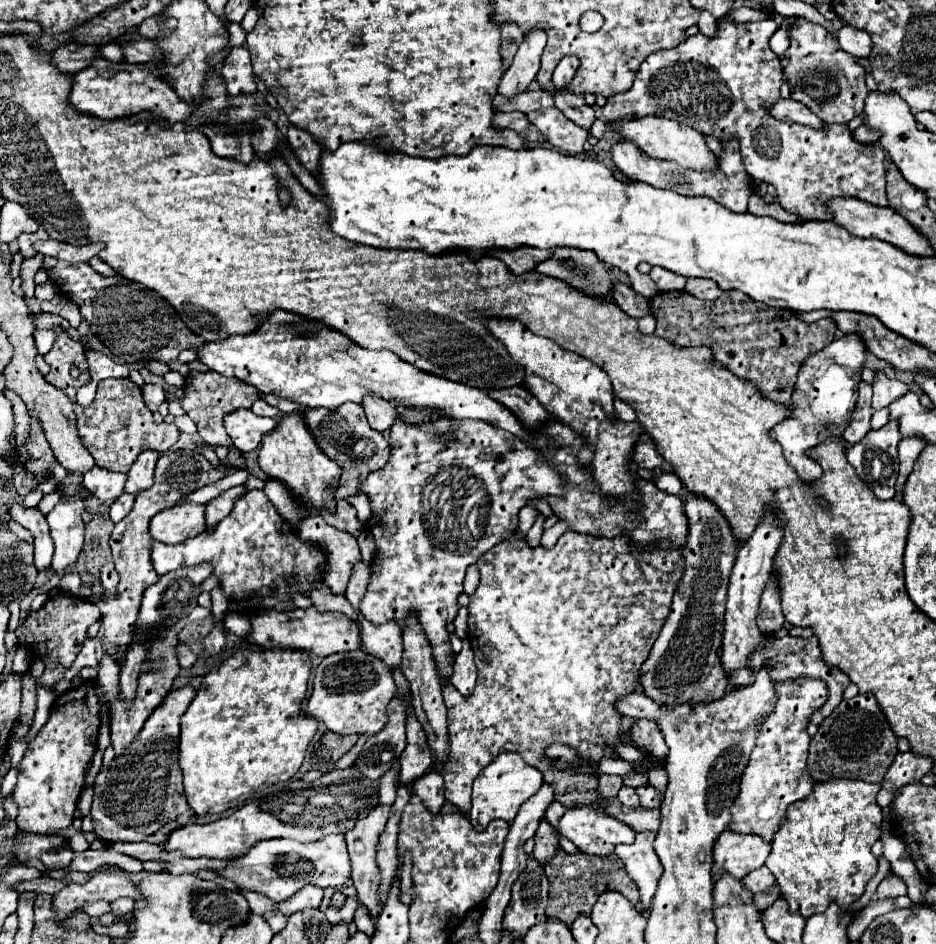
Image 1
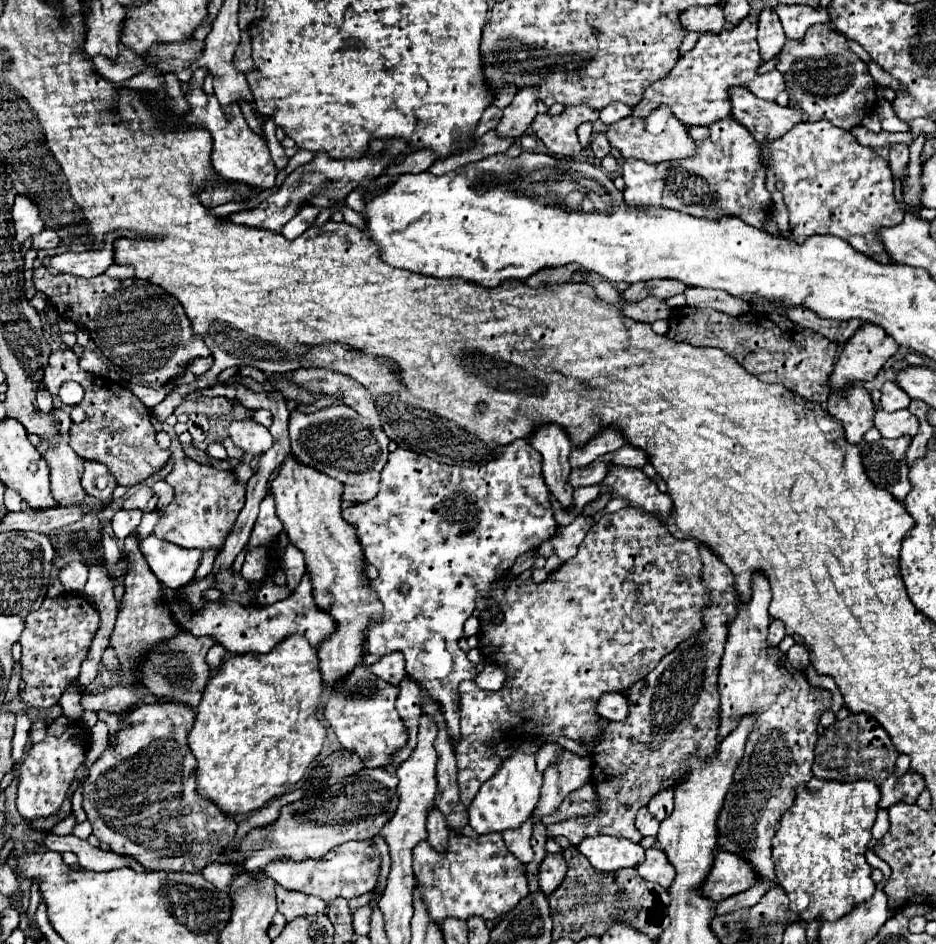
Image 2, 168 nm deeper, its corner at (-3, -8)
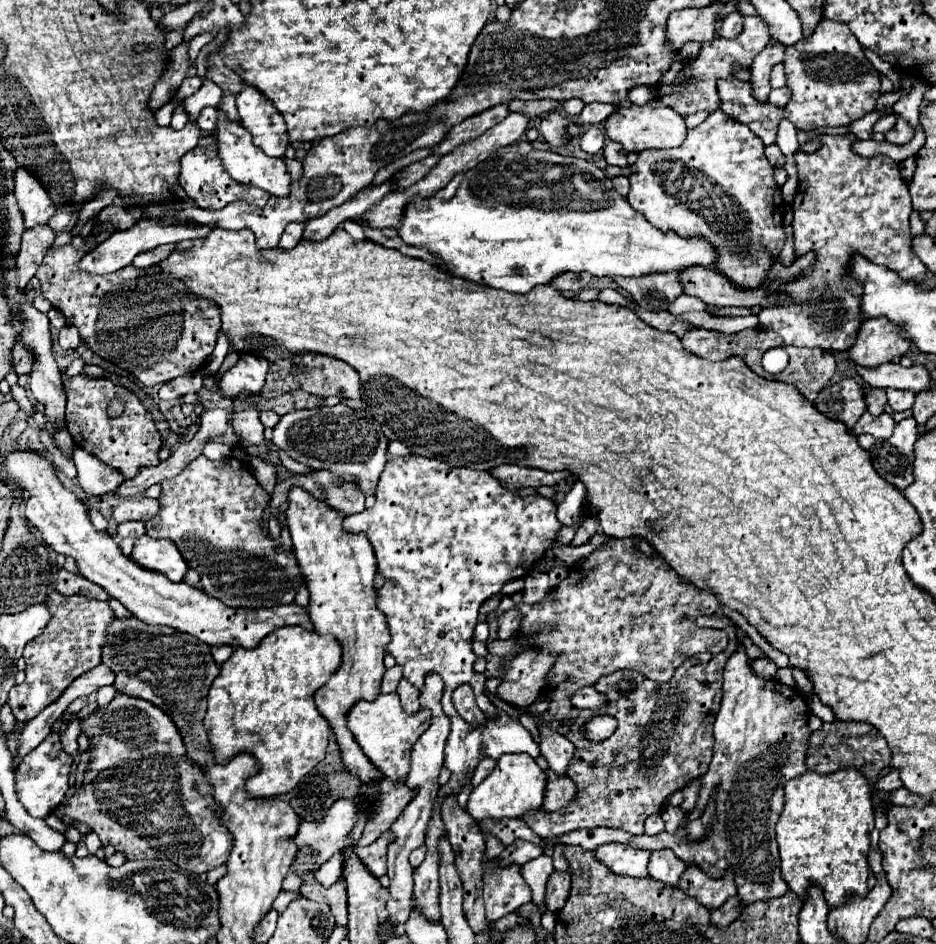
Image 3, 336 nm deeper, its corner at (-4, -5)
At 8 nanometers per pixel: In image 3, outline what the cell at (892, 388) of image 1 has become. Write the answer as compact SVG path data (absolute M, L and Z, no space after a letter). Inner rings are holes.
M886 389L888 405L892 411L908 411L914 405L914 393L912 391L900 391L900 389Z

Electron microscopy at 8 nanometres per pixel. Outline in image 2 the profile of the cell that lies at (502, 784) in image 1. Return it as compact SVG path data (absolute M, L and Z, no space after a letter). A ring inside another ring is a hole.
M529 742L519 746L513 756L503 760L503 766L497 770L497 774L479 788L477 796L469 804L469 826L477 834L515 830L531 816L539 802L543 784L543 774L535 768L535 750L537 748L531 748Z

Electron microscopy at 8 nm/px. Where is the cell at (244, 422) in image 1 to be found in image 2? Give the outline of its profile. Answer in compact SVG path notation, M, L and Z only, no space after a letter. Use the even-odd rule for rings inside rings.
M253 418L233 420L227 430L229 430L229 436L231 436L235 446L239 446L241 450L251 452L255 456L263 454L273 444L273 438L271 438L269 430L261 424L257 424Z

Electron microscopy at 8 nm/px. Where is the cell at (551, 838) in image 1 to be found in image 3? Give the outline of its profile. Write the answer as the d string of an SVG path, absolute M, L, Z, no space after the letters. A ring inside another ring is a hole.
M554 871L548 877L548 883L546 883L546 899L544 899L546 907L552 913L556 913L560 907L564 907L568 891L570 891L570 875L568 875L568 871L566 873Z

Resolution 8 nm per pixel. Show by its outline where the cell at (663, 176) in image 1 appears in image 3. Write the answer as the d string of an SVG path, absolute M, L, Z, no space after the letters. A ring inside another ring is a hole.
M720 109L710 113L698 127L688 129L686 141L678 149L640 151L638 161L630 165L630 193L626 199L654 227L672 229L684 237L704 235L710 243L716 243L722 251L720 271L740 287L760 287L764 271L768 271L768 255L764 251L778 255L786 241L782 231L782 193L774 181L774 167L764 155L764 143L746 125Z

